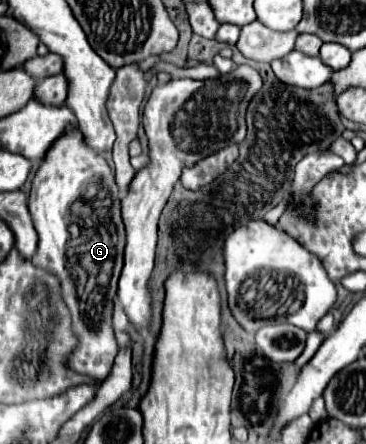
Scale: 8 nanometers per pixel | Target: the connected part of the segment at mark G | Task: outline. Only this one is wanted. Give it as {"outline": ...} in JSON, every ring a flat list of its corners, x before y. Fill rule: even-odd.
{"outline":[[79,130,69,134,69,138,57,142,57,146,49,150,49,156,45,156,43,164,39,166,29,196,29,214,39,234,37,252,31,258,31,262,37,268,43,268,45,272,57,278,61,286,63,302,71,312,71,330,77,338,77,346,71,350,71,354,67,354,65,364,67,368,79,374,87,374,91,378,107,378,113,366,113,358,119,350,111,316,113,316,113,298,117,294,117,280,123,268,125,230,121,222,119,190,117,184,113,182,113,170,97,152,85,146]]}

